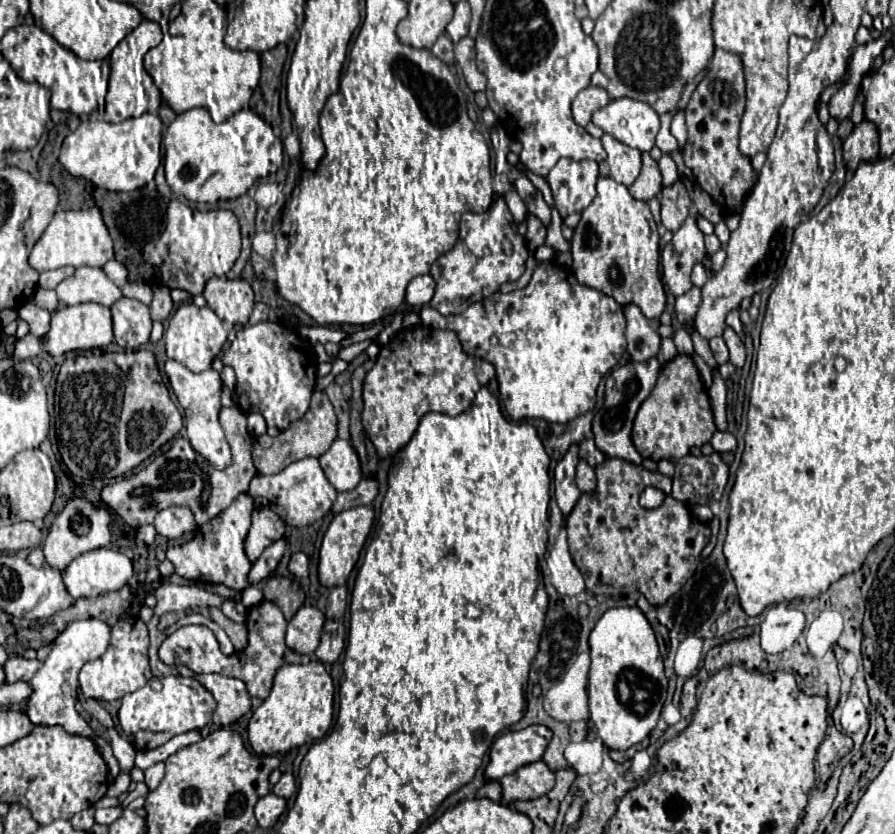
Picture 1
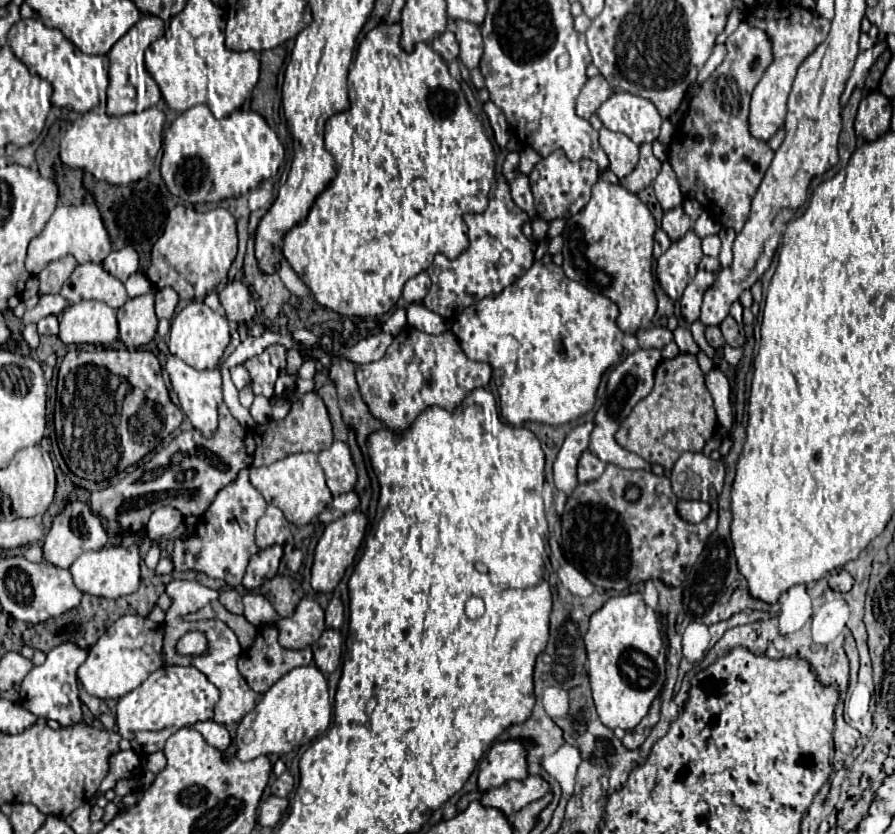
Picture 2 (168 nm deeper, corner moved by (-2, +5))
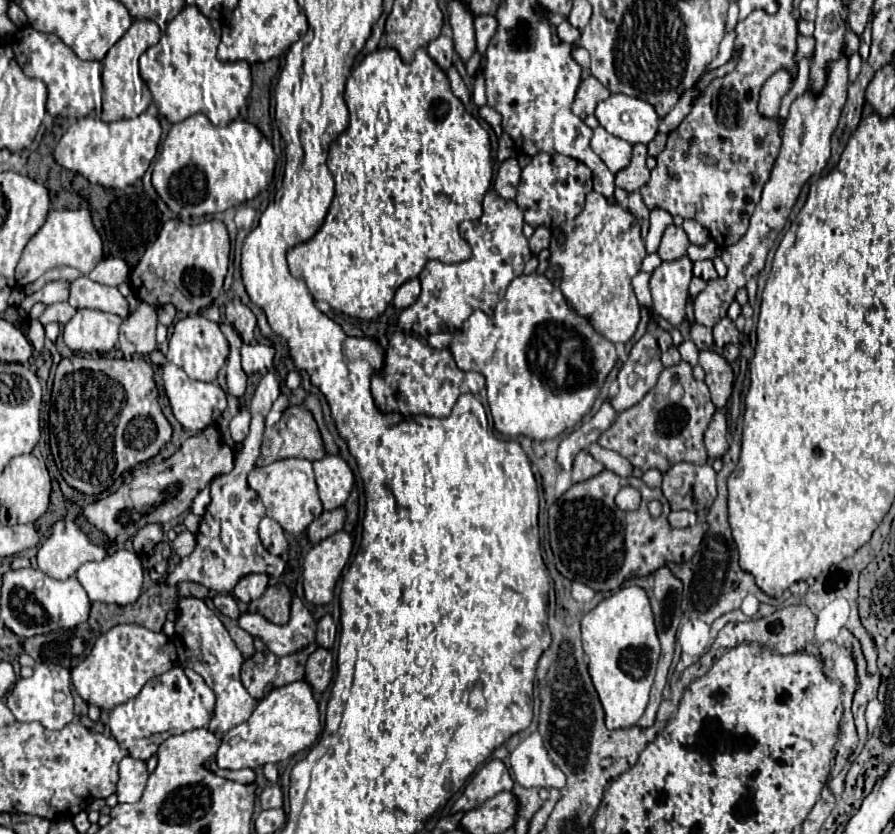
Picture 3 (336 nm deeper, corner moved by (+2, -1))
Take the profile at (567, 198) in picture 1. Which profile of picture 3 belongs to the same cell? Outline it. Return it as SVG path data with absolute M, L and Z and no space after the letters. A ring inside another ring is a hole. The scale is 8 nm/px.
M538 152L530 158L528 166L522 170L522 178L518 184L516 204L524 212L524 220L532 226L560 226L566 220L572 220L582 212L582 204L586 194L592 190L592 172L582 162L562 156L562 154L546 154Z

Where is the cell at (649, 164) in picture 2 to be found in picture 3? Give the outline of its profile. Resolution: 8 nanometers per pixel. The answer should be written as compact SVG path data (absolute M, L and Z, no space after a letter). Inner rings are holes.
M636 144L634 154L632 154L632 162L616 174L616 186L624 188L626 192L634 192L640 186L644 186L650 180L650 170L646 166L646 158L648 158L646 146Z

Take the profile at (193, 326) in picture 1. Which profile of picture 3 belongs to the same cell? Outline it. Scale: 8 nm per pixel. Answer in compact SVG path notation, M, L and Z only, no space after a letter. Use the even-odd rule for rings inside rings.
M188 316L176 322L174 332L170 336L170 348L166 360L180 366L192 380L214 382L226 358L228 358L228 340L216 322L210 322L204 316Z

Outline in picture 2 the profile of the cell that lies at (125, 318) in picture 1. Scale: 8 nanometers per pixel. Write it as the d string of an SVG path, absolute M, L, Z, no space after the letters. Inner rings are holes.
M144 294L138 298L130 298L118 310L118 338L128 348L138 348L148 344L156 336L158 318L154 314L154 294Z

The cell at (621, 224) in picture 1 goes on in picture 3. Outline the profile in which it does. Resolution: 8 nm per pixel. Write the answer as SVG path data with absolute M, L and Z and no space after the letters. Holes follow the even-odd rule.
M590 192L586 196L584 210L572 222L564 222L560 228L556 228L552 232L552 242L550 242L548 250L550 250L550 258L548 258L546 278L556 288L560 288L570 310L574 314L586 318L588 324L598 334L608 338L610 342L614 342L614 344L628 342L634 336L636 326L640 322L640 304L634 296L630 282L640 272L640 264L646 256L646 248L640 238L638 220L628 210L620 208L618 204L610 204L602 194Z

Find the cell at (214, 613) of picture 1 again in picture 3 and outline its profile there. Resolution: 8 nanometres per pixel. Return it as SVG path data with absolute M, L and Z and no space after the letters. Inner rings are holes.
M220 614L220 620L222 620L222 624L226 626L228 634L232 636L234 644L238 646L238 650L242 652L242 656L244 656L244 658L250 658L250 656L254 654L252 636L250 636L246 630L242 630L242 628L238 626L238 622L236 622L236 620L226 620L226 616L222 616L222 614Z

